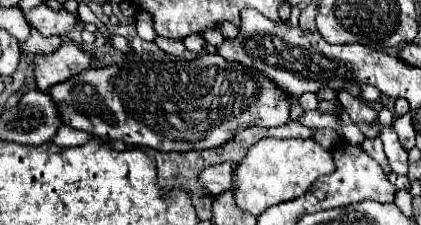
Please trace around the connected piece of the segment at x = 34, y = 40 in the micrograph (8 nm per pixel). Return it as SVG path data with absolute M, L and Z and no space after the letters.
M32 28L32 34L26 42L22 42L22 52L26 54L38 54L38 52L44 52L44 54L52 54L58 46L62 44L60 36L42 36L38 32L34 32Z

